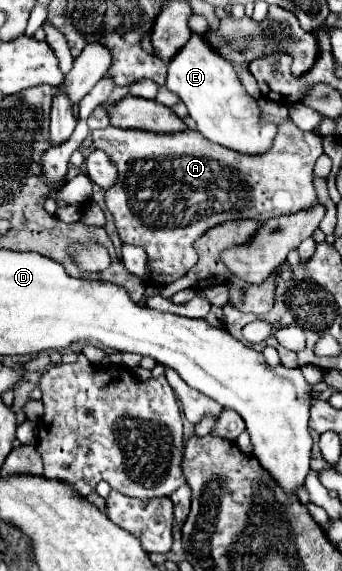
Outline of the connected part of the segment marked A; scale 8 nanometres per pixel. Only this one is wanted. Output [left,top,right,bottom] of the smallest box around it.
[93,121,323,285]

